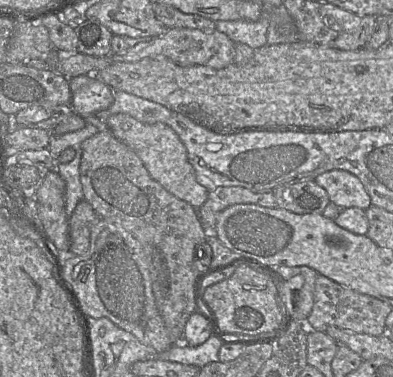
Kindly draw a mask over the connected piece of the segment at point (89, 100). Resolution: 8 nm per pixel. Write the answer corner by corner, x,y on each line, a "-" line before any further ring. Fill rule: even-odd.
79,75
68,79
68,81
72,92
70,109
86,118
88,123
92,123
98,128
98,131
109,131
106,127
106,122
96,117
95,114
108,110
108,107
113,103
114,90
95,75

